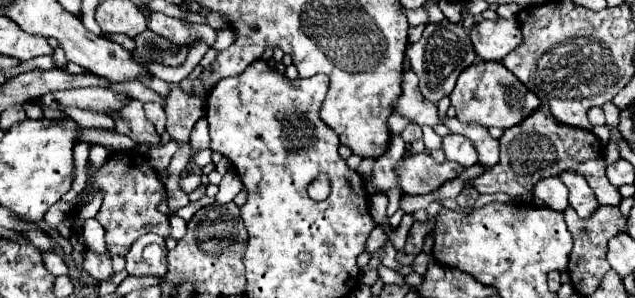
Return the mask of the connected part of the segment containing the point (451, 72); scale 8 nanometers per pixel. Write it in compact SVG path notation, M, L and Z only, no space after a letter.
M443 19L439 23L429 23L425 27L423 37L407 49L407 57L411 61L411 69L419 75L419 87L423 97L437 103L441 97L453 91L459 73L471 63L475 63L477 55L473 51L467 31L459 23L451 23L449 19Z

